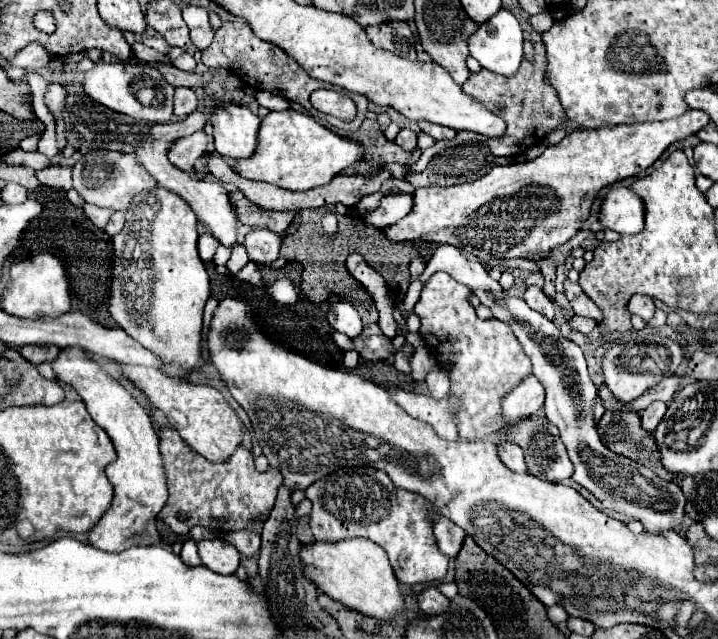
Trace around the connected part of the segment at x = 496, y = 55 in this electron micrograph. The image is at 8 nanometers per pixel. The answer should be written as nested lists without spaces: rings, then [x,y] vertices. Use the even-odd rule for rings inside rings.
[[[499,10],[495,16],[491,16],[487,22],[483,22],[473,36],[469,36],[469,54],[485,68],[495,74],[513,76],[521,64],[523,58],[523,36],[521,36],[521,24],[509,10]]]

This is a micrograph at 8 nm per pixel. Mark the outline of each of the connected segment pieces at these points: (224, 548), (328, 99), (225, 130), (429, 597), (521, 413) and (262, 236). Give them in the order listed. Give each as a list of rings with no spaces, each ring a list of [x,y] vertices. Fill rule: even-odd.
[[[213,538],[213,540],[201,540],[199,544],[199,556],[203,564],[219,574],[233,574],[239,566],[239,552],[233,544]]]
[[[322,89],[312,93],[312,106],[323,114],[337,116],[341,120],[353,120],[357,110],[349,96],[330,89]]]
[[[205,94],[205,108],[211,112],[209,122],[213,126],[215,150],[223,158],[249,158],[257,146],[259,116],[247,106],[235,102],[215,102],[213,94]]]
[[[429,586],[417,596],[417,604],[425,614],[441,614],[449,606],[449,600],[437,588]]]
[[[529,374],[513,392],[509,392],[509,396],[505,396],[503,400],[505,422],[515,424],[525,416],[535,416],[543,408],[543,402],[545,388],[533,374]]]
[[[253,228],[245,240],[243,246],[247,250],[247,256],[251,262],[269,266],[273,260],[279,258],[279,248],[281,248],[281,236],[267,230],[267,228]]]

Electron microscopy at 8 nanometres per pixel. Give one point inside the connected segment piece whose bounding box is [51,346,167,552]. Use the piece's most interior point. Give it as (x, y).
(139, 491)

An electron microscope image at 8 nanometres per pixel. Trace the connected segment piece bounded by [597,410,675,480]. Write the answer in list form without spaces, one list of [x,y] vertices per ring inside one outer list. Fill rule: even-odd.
[[[607,410],[603,418],[597,422],[597,432],[601,436],[601,442],[609,450],[643,464],[645,468],[657,472],[665,480],[675,478],[673,474],[665,472],[655,436],[643,430],[641,418],[637,412]]]

